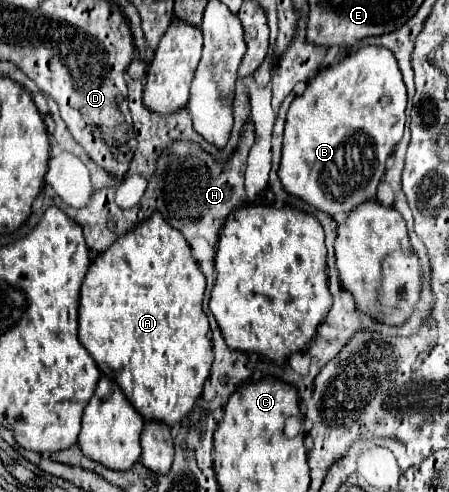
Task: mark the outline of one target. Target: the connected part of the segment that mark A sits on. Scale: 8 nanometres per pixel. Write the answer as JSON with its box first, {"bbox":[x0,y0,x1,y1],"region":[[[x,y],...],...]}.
{"bbox":[78,210,212,426],"region":[[[158,210],[120,236],[86,272],[80,290],[78,338],[98,368],[124,390],[126,398],[144,418],[156,418],[174,426],[190,414],[202,394],[202,384],[212,366],[210,326],[202,310],[204,288],[204,274],[192,258],[188,242]]]}

